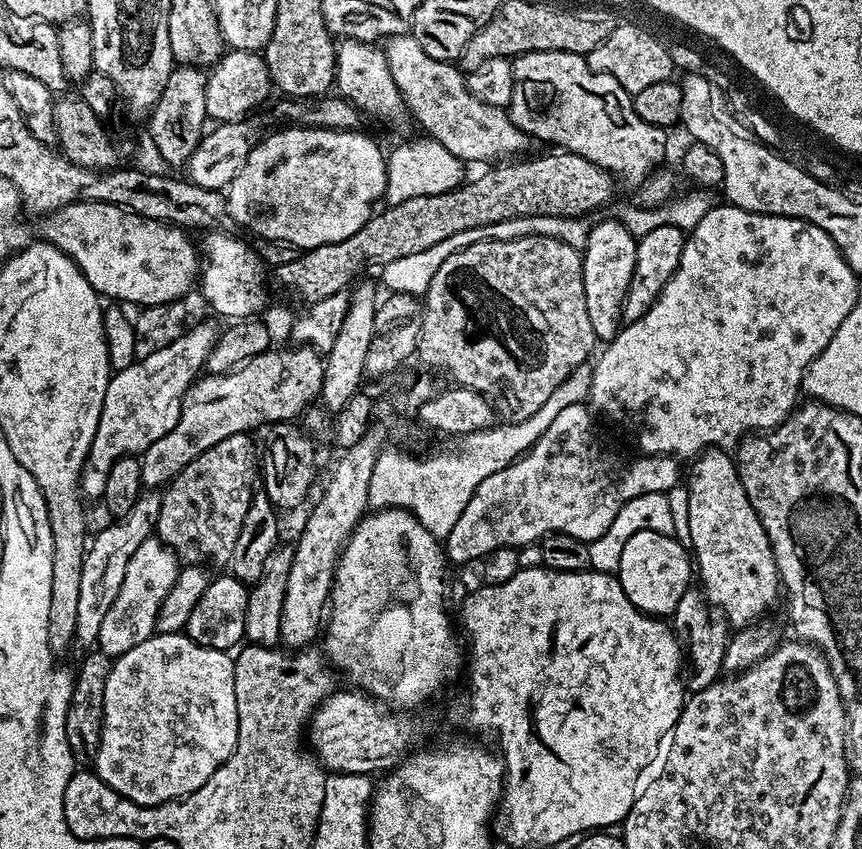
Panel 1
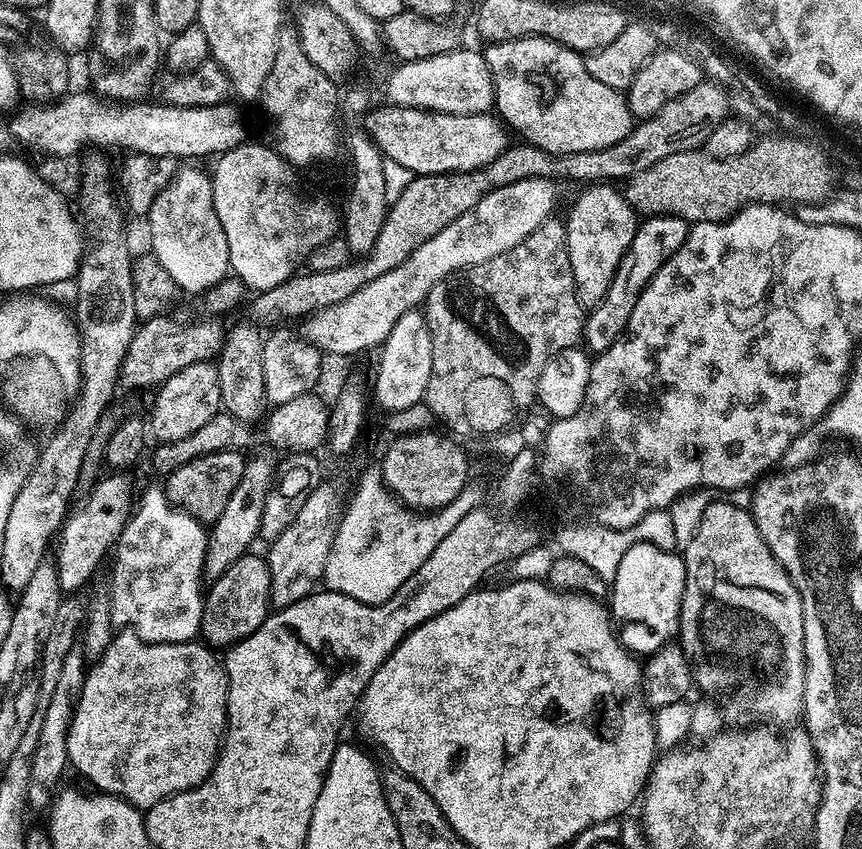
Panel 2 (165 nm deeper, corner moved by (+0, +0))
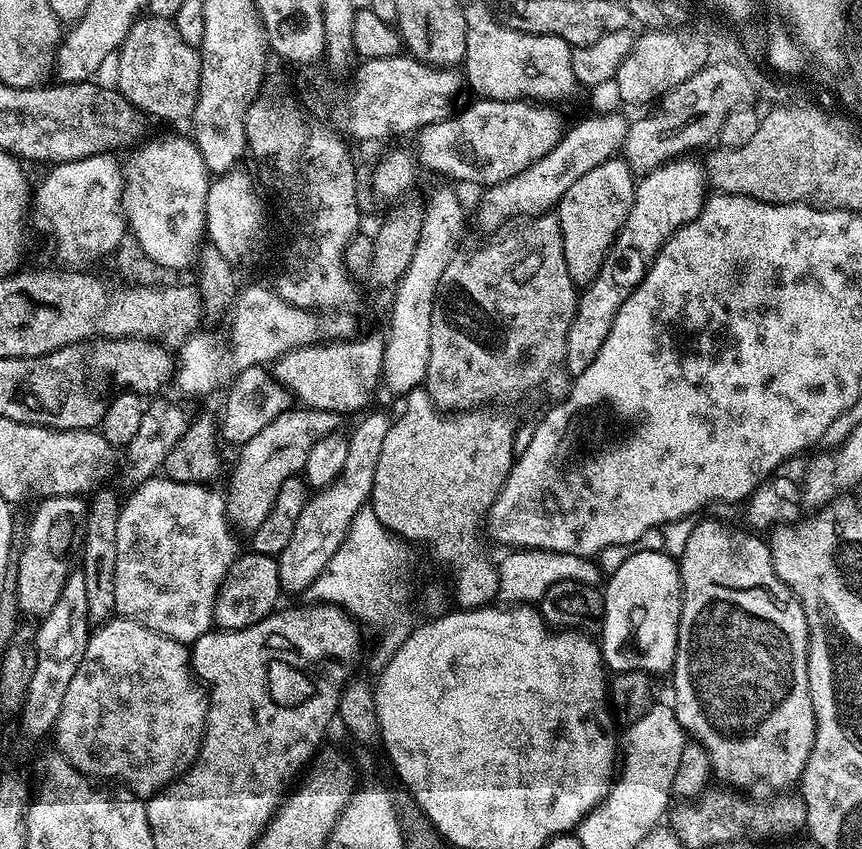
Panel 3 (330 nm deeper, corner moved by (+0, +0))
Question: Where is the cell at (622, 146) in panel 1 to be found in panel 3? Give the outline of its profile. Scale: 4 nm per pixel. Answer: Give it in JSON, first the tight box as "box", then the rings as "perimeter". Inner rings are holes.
{"box":[462,4,576,102],"perimeter":[[[464,4],[466,18],[466,54],[462,65],[462,76],[477,97],[486,100],[530,100],[533,102],[557,102],[574,89],[576,79],[570,66],[573,45],[557,36],[535,36],[519,32],[501,22],[484,4]]]}

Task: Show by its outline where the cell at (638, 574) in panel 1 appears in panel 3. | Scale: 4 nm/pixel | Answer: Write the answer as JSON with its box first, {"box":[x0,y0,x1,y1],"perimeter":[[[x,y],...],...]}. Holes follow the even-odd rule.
{"box":[598,550,680,673],"perimeter":[[[632,550],[626,562],[603,585],[604,623],[598,633],[600,654],[605,665],[613,673],[618,672],[652,672],[671,673],[672,663],[676,657],[678,626],[680,625],[680,565],[665,551],[652,552]]]}

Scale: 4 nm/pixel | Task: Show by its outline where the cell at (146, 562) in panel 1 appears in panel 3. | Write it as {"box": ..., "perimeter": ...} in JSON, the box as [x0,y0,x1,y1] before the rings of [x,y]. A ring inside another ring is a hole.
{"box":[114,478,238,646],"perimeter":[[[153,478],[147,480],[144,484],[135,487],[136,492],[132,498],[123,503],[118,518],[118,566],[114,569],[114,602],[116,603],[116,612],[125,620],[133,620],[166,638],[174,638],[179,644],[189,646],[196,643],[198,638],[202,638],[213,627],[216,615],[214,608],[216,606],[216,595],[220,590],[220,584],[228,576],[232,565],[238,559],[236,552],[236,536],[232,533],[232,528],[228,525],[228,516],[230,518],[230,504],[220,492],[215,492],[212,486],[208,484],[187,484],[177,480],[167,478]]]}

